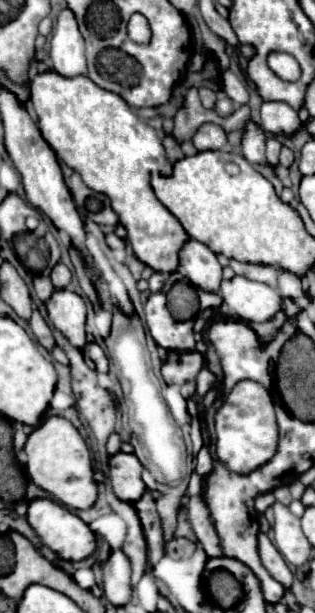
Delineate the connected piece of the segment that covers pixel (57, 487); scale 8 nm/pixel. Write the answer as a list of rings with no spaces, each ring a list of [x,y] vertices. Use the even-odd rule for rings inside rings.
[[[60,416],[48,418],[42,426],[38,426],[26,440],[24,452],[28,456],[28,476],[30,480],[40,486],[42,490],[50,492],[54,500],[68,508],[84,510],[90,508],[96,502],[96,482],[92,476],[92,464],[90,464],[90,452],[78,430]]]

